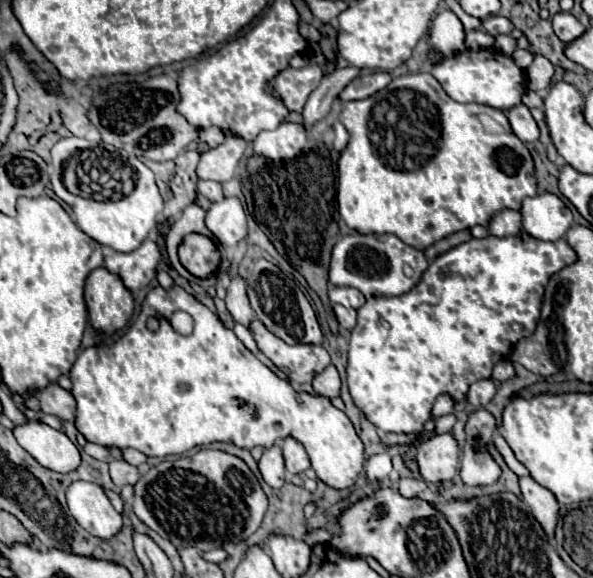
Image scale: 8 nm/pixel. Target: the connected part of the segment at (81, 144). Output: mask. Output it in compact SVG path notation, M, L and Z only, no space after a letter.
M65 137L51 149L51 189L75 215L77 227L99 245L115 251L135 251L163 211L163 199L155 185L153 171L135 155L121 149L91 145L87 139Z

